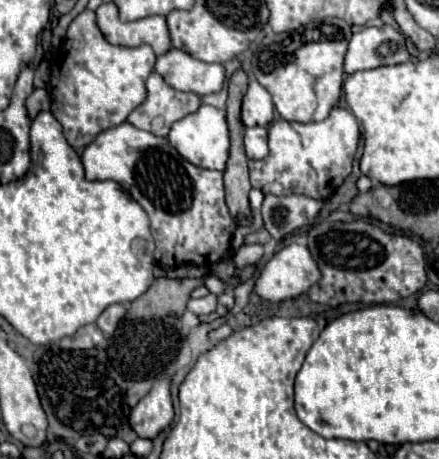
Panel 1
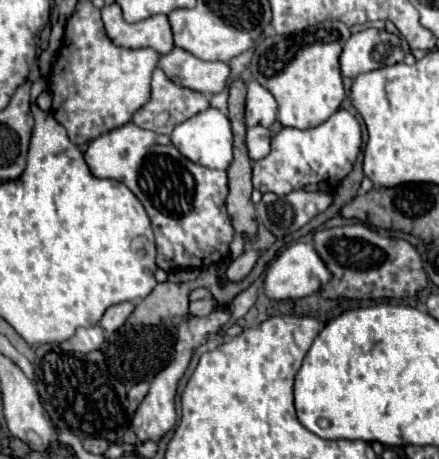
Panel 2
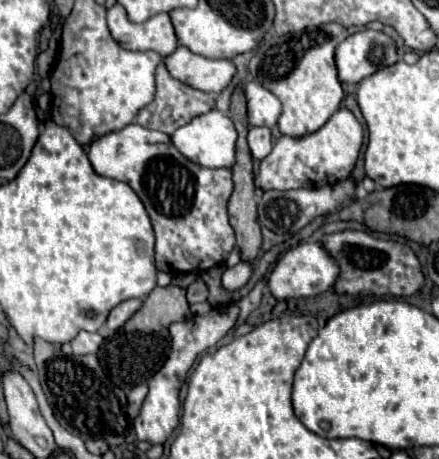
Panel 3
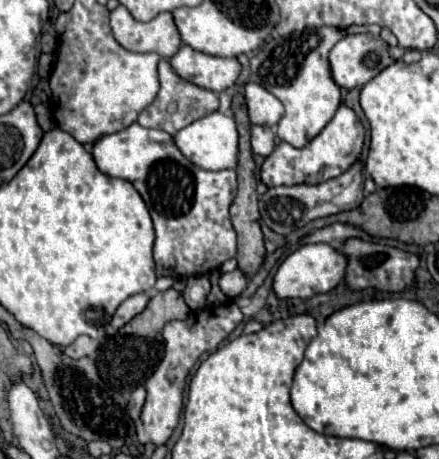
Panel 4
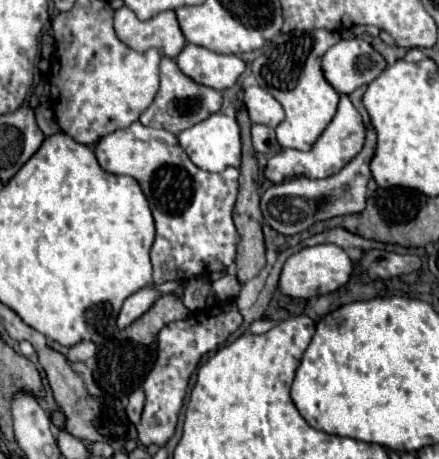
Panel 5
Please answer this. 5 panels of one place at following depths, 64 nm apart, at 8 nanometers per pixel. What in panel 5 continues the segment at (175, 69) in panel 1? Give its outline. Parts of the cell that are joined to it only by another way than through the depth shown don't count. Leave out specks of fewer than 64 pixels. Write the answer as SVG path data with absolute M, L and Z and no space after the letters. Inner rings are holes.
M186 44L176 62L188 78L214 90L232 88L246 68L244 60L238 56L218 54L196 44Z

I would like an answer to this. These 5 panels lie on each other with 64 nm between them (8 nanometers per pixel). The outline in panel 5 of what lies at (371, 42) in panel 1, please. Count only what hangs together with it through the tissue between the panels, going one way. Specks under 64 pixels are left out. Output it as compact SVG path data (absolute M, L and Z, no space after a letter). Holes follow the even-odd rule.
M340 40L322 56L322 72L338 94L370 84L386 68L386 60L364 40Z

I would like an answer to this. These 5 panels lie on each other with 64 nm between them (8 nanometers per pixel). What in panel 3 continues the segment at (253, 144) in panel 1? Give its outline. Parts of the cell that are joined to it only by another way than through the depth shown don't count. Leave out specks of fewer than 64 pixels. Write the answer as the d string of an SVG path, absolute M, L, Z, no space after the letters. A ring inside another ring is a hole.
M250 128L248 134L248 144L250 152L254 158L262 160L272 152L272 132L270 128Z

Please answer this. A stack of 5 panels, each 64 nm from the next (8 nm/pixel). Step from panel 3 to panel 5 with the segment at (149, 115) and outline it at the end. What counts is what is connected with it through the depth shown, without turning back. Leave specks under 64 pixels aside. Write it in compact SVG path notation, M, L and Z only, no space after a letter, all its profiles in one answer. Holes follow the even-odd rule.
M162 58L160 62L160 90L152 102L152 106L140 116L140 122L144 126L152 128L164 128L168 132L180 134L186 128L192 128L192 124L198 124L200 120L206 120L208 116L216 114L222 106L222 94L214 88L196 84L192 78L184 76L176 64L174 58Z

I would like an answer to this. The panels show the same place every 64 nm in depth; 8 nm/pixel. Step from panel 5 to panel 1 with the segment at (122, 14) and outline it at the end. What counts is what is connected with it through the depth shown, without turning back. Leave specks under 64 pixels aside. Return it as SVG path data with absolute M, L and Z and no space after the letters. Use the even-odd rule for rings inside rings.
M102 4L96 10L98 28L110 44L116 46L142 46L148 44L160 56L170 50L170 34L164 16L148 16L136 22L122 22L116 4Z

